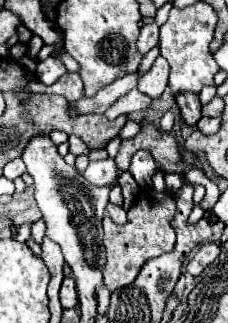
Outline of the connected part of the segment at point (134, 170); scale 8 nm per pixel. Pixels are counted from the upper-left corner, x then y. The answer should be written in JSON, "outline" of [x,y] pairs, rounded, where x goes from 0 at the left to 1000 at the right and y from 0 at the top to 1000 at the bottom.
{"outline":[[[601,467],[583,480],[566,536],[592,548],[592,560],[601,560],[601,573],[610,573],[618,591],[662,585],[662,548],[671,548],[680,529],[689,529],[689,517],[671,505],[671,486],[645,467]]]}

